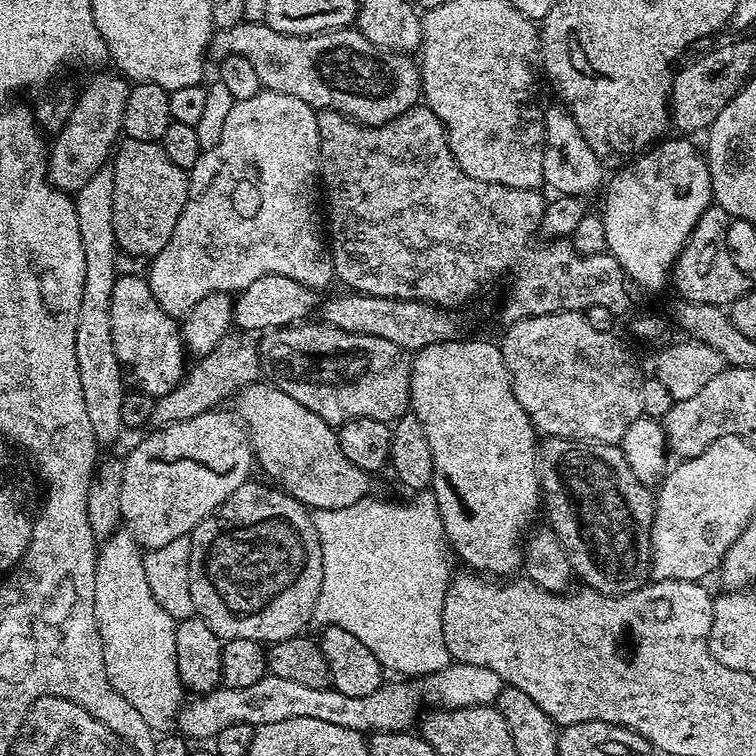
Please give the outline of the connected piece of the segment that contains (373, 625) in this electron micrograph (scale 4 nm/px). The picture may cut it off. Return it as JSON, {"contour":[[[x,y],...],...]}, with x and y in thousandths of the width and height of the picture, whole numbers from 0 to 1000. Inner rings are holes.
{"contour":[[[483,659],[451,672],[419,672],[413,677],[426,728],[426,775],[411,824],[463,833],[496,868],[501,862],[593,862],[586,839],[586,807],[595,771],[595,730],[575,660],[545,661],[541,667],[492,660]]]}

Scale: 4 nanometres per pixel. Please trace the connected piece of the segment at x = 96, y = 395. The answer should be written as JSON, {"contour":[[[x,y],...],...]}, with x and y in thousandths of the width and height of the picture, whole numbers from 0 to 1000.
{"contour":[[[136,220],[131,222],[120,235],[118,235],[116,241],[111,243],[103,253],[99,254],[97,261],[97,270],[99,272],[99,282],[103,283],[103,302],[104,310],[108,316],[108,328],[110,335],[112,337],[114,345],[114,361],[112,361],[112,372],[108,378],[108,396],[107,403],[103,407],[103,422],[99,427],[99,444],[98,444],[98,468],[102,470],[102,480],[103,480],[103,500],[107,504],[108,512],[108,526],[112,528],[112,538],[114,548],[118,549],[119,561],[124,566],[124,577],[127,579],[128,589],[134,591],[143,590],[151,586],[159,577],[159,574],[164,571],[164,565],[160,558],[160,540],[161,540],[161,526],[164,525],[167,511],[161,508],[161,500],[164,501],[164,491],[163,487],[159,485],[159,481],[155,479],[155,468],[151,463],[149,458],[149,442],[148,433],[146,431],[146,399],[148,398],[149,380],[153,377],[156,369],[156,324],[153,321],[153,311],[149,307],[149,228],[144,221]]]}

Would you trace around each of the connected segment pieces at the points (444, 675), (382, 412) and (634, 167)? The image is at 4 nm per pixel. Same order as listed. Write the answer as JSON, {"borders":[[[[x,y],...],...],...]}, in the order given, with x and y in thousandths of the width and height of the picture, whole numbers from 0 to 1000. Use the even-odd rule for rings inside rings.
{"borders":[[[[593,882],[582,889],[571,889],[554,901],[556,906],[544,905],[544,898],[534,897],[530,905],[504,903],[495,918],[484,918],[484,923],[463,923],[463,918],[452,918],[447,911],[411,910],[397,899],[385,899],[385,893],[362,894],[352,892],[336,907],[325,913],[290,909],[283,915],[269,917],[263,923],[242,933],[235,947],[242,972],[259,979],[279,980],[299,960],[311,958],[361,958],[378,955],[398,947],[399,950],[421,950],[421,955],[437,955],[442,960],[458,960],[458,966],[468,966],[478,971],[495,968],[538,968],[557,951],[558,938],[567,923],[595,923],[603,899],[603,889]]],[[[388,426],[378,434],[356,434],[343,446],[344,479],[353,496],[354,492],[360,496],[358,507],[440,563],[475,550],[522,558],[541,544],[545,489],[534,462],[521,458],[521,452],[511,452],[511,447],[459,439],[427,426],[407,427]]],[[[914,184],[884,185],[858,194],[840,212],[825,218],[813,229],[815,233],[798,250],[799,278],[796,287],[800,296],[800,320],[803,332],[819,347],[827,366],[837,377],[853,381],[857,386],[868,386],[886,370],[890,349],[899,340],[905,321],[913,315],[923,288],[943,269],[942,237],[937,229],[937,213],[914,190]]]]}

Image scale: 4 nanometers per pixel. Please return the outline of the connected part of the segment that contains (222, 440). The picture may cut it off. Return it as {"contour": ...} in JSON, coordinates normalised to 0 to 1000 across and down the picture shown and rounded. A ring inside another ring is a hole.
{"contour":[[[282,542],[272,548],[262,548],[262,553],[251,553],[242,556],[234,561],[221,561],[217,566],[208,566],[197,570],[197,577],[171,601],[169,604],[163,604],[164,626],[161,627],[161,646],[160,646],[160,680],[163,683],[163,697],[173,706],[180,718],[185,721],[187,726],[197,728],[220,721],[231,713],[249,709],[271,688],[274,683],[279,683],[294,664],[299,664],[299,659],[304,659],[304,653],[310,653],[310,648],[315,648],[315,643],[329,639],[328,630],[336,620],[336,604],[333,602],[333,583],[328,574],[328,567],[323,565],[321,560],[306,544]]]}

